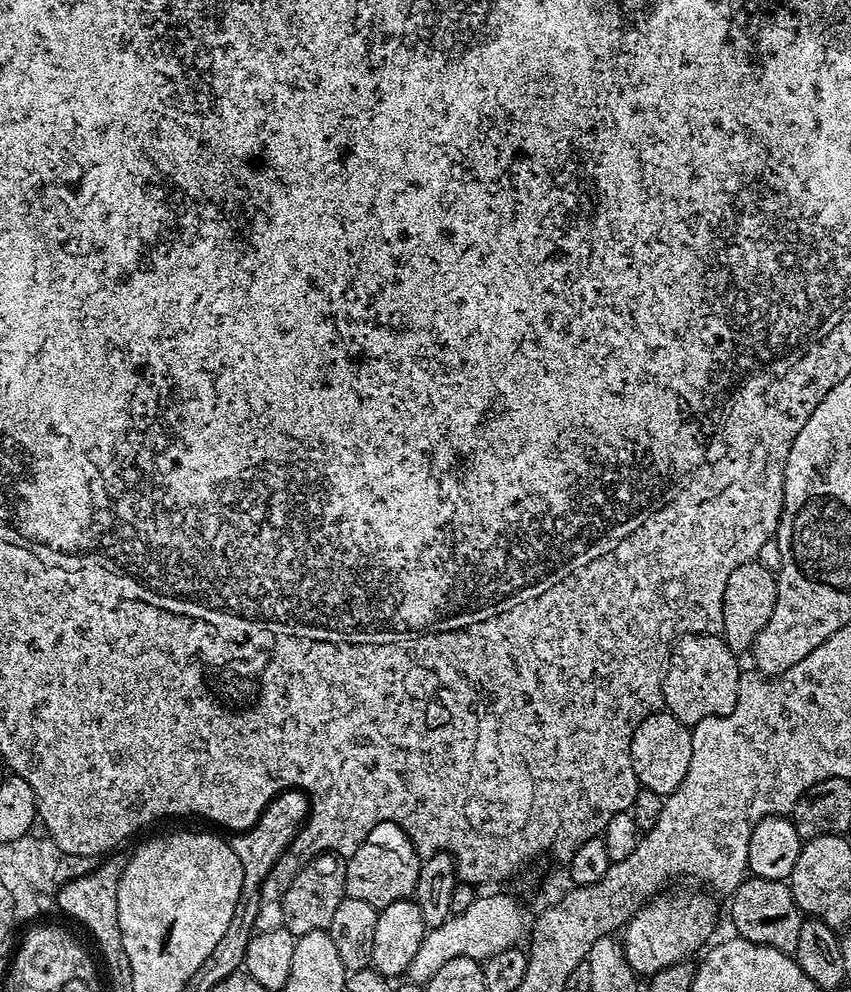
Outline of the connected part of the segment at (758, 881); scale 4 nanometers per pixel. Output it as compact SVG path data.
M752 876L737 886L736 891L731 893L730 900L732 900L732 924L736 927L735 935L739 939L770 946L779 952L795 953L798 946L798 930L802 930L802 922L805 917L802 915L800 907L794 902L791 883Z

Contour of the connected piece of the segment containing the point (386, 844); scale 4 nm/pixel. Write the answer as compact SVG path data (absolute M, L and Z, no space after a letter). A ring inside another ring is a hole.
M382 822L370 830L366 839L357 846L356 853L347 857L344 868L345 893L362 902L370 902L370 906L377 910L409 899L415 893L421 863L421 857L416 855L416 847L408 833L397 824Z

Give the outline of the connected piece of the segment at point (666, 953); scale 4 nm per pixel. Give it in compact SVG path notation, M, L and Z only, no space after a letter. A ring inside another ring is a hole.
M680 892L657 894L647 904L636 911L636 915L629 920L622 932L622 947L628 965L640 976L649 976L666 966L674 965L680 960L689 959L696 950L701 951L706 940L711 936L716 924L716 904L708 896L684 896Z

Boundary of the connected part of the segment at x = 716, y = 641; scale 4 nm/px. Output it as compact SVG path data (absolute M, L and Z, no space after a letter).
M716 634L681 636L670 649L664 674L664 708L678 722L694 725L702 718L725 716L734 710L742 668L736 665L737 653L731 652Z

